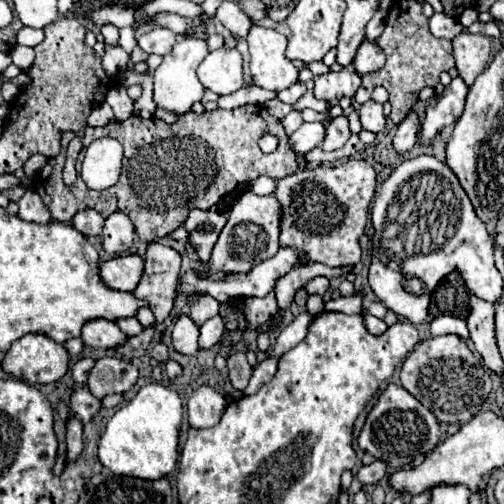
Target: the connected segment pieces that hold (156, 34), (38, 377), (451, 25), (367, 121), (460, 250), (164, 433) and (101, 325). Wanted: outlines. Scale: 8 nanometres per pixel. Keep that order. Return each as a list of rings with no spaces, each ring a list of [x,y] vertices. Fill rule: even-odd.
[[[153,28],[153,30],[147,30],[145,34],[141,34],[141,38],[137,40],[137,44],[147,54],[159,54],[159,56],[163,56],[175,44],[175,34],[171,30],[167,30],[167,28]]]
[[[27,334],[11,344],[1,368],[29,384],[49,384],[65,376],[69,352],[49,336]]]
[[[435,12],[431,16],[431,34],[437,38],[447,38],[453,40],[455,36],[459,36],[463,32],[463,26],[457,20],[451,20],[444,13]]]
[[[367,100],[361,110],[361,124],[365,130],[371,132],[381,132],[385,128],[385,114],[383,114],[383,104],[375,102],[375,100]]]
[[[433,156],[405,160],[393,170],[383,182],[381,192],[375,196],[371,220],[375,234],[369,286],[397,316],[403,316],[411,324],[427,322],[427,308],[435,286],[455,270],[461,272],[469,292],[481,300],[495,302],[501,296],[503,282],[495,268],[493,240],[487,226],[475,214],[467,192],[445,162],[439,162]],[[417,240],[421,240],[421,250],[417,250]]]
[[[151,382],[137,396],[121,406],[107,422],[99,440],[99,462],[119,476],[157,480],[167,476],[177,466],[177,444],[181,428],[181,398],[175,390]]]
[[[91,320],[83,326],[83,334],[81,334],[83,342],[91,348],[105,348],[105,350],[115,350],[117,346],[127,342],[127,334],[109,320]]]

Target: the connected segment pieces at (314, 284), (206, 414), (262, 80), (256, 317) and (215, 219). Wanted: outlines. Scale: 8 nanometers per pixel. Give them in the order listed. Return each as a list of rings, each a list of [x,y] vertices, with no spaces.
[[[319,276],[319,278],[313,278],[313,280],[309,280],[307,284],[303,284],[303,288],[305,288],[305,292],[311,296],[311,294],[325,294],[327,290],[329,290],[329,280],[327,278],[323,278],[323,276]]]
[[[199,386],[187,402],[189,424],[193,428],[211,428],[219,422],[225,406],[227,402],[219,392],[209,386]]]
[[[253,26],[249,36],[249,70],[253,84],[265,90],[283,90],[297,82],[299,70],[285,58],[287,38],[275,30]]]
[[[273,292],[265,298],[243,298],[243,310],[251,330],[257,330],[261,324],[265,324],[279,312]]]
[[[191,210],[189,218],[185,222],[189,236],[189,242],[195,246],[199,258],[203,264],[207,264],[211,260],[211,252],[213,246],[219,238],[219,232],[223,230],[225,224],[225,216],[219,212],[211,212],[211,210]]]

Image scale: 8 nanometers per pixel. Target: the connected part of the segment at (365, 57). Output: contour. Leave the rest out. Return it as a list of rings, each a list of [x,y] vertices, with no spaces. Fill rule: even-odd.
[[[365,40],[359,46],[359,52],[355,54],[355,60],[351,62],[353,70],[359,76],[365,76],[369,72],[377,72],[379,68],[383,68],[383,64],[385,64],[385,54],[381,52],[381,48],[375,42],[369,42],[369,40]]]

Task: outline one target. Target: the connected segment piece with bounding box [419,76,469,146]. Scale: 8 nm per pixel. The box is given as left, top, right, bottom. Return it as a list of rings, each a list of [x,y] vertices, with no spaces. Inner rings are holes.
[[[457,76],[451,80],[451,84],[443,90],[443,94],[429,100],[429,106],[425,110],[421,128],[419,128],[419,144],[433,144],[435,136],[441,134],[449,124],[455,124],[455,120],[463,114],[463,104],[467,96],[465,82]]]

